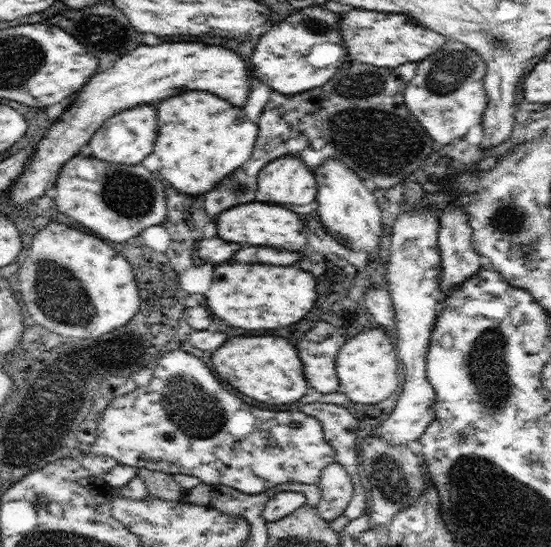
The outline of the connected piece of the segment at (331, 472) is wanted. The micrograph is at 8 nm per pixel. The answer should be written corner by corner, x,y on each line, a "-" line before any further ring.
337,461
327,465
321,472
317,486
320,489
320,502
316,506
319,515
328,522
344,515
354,492
347,470

